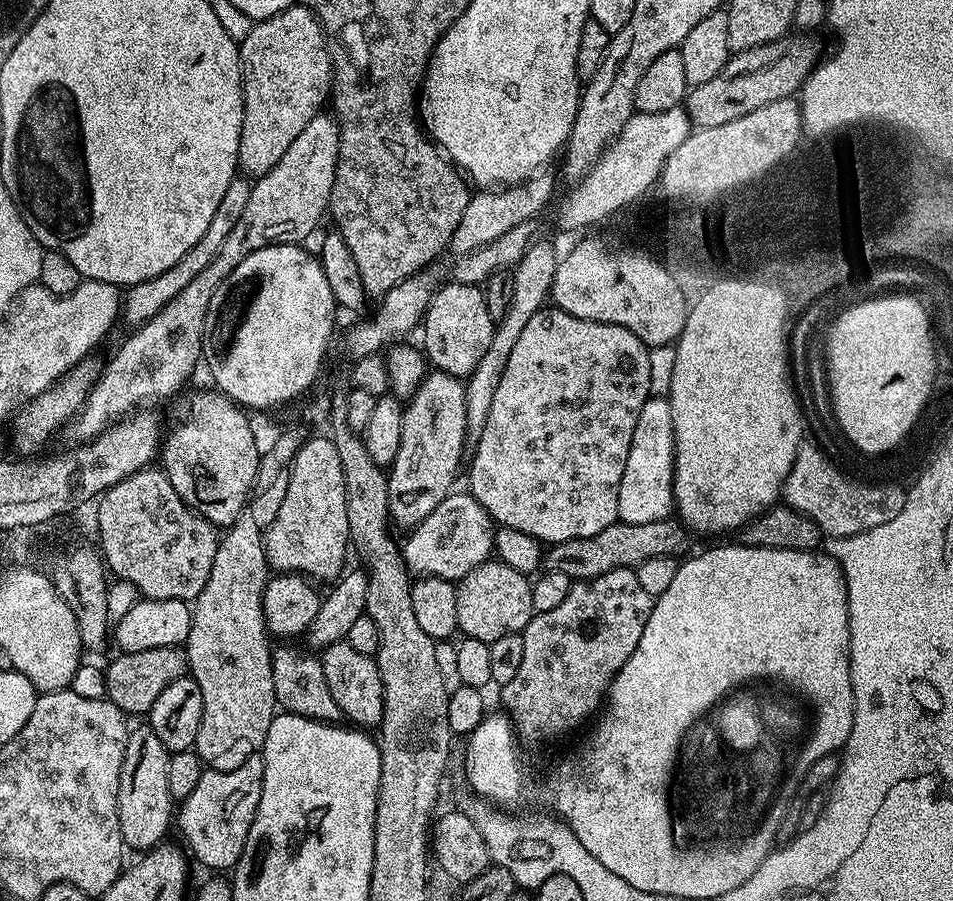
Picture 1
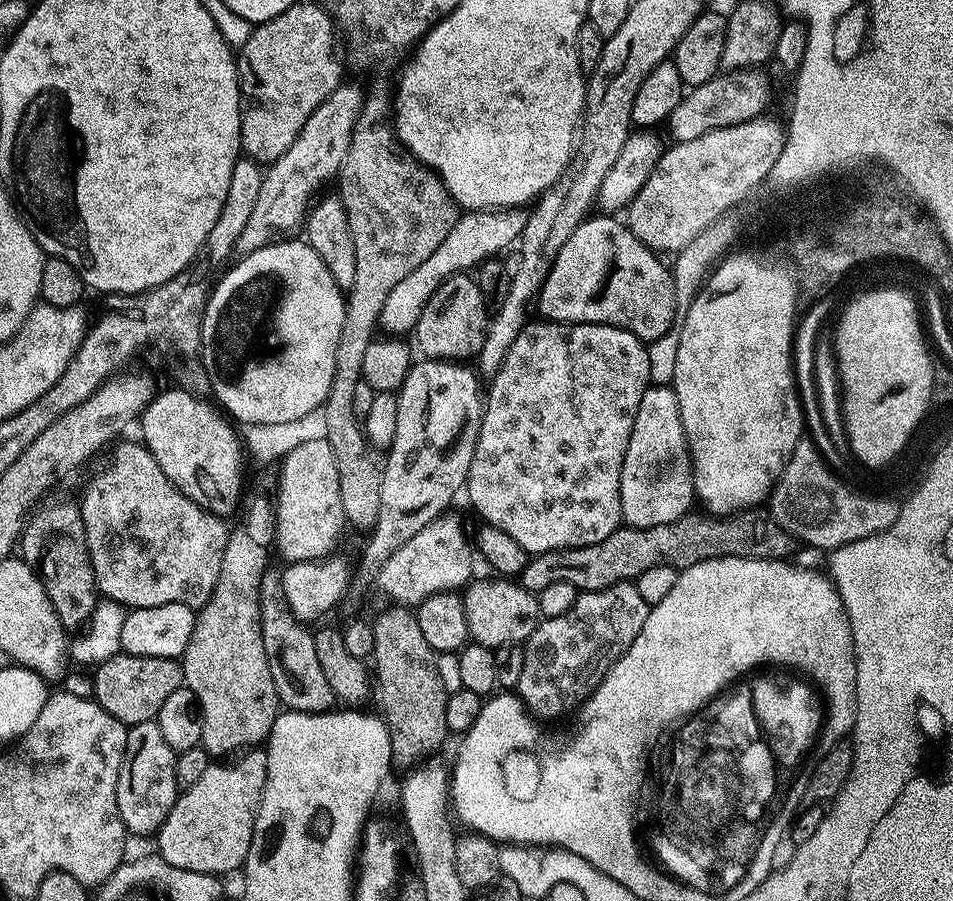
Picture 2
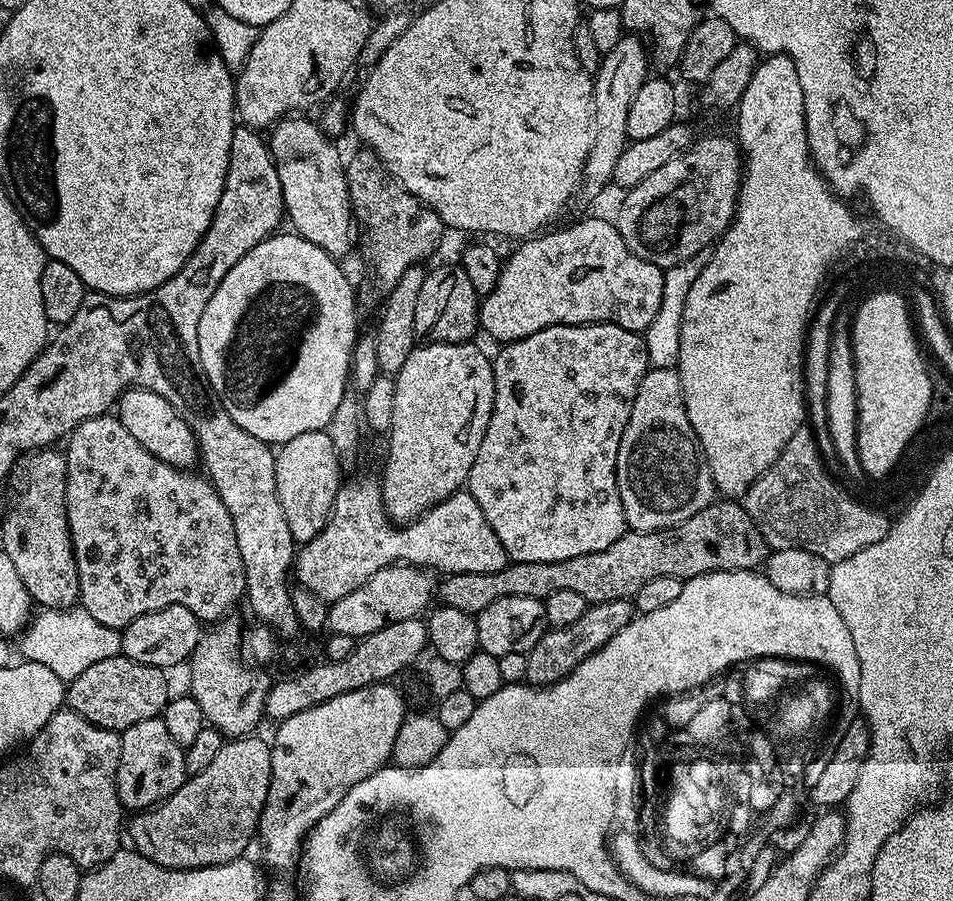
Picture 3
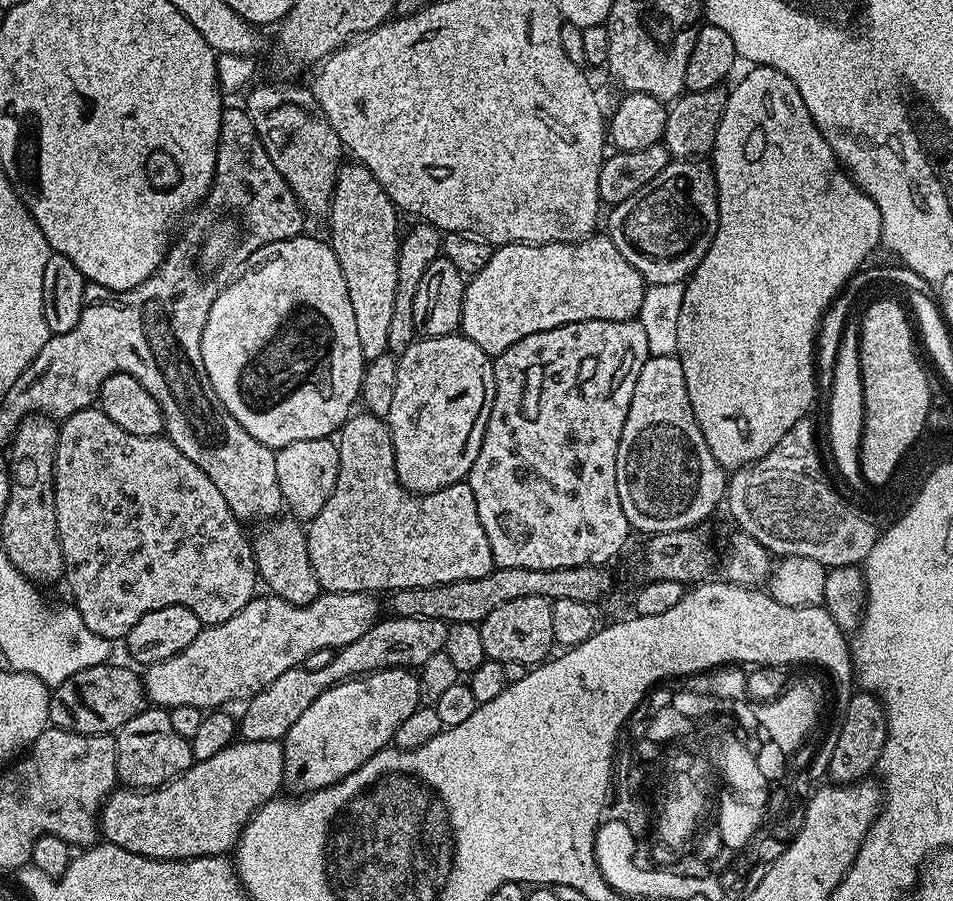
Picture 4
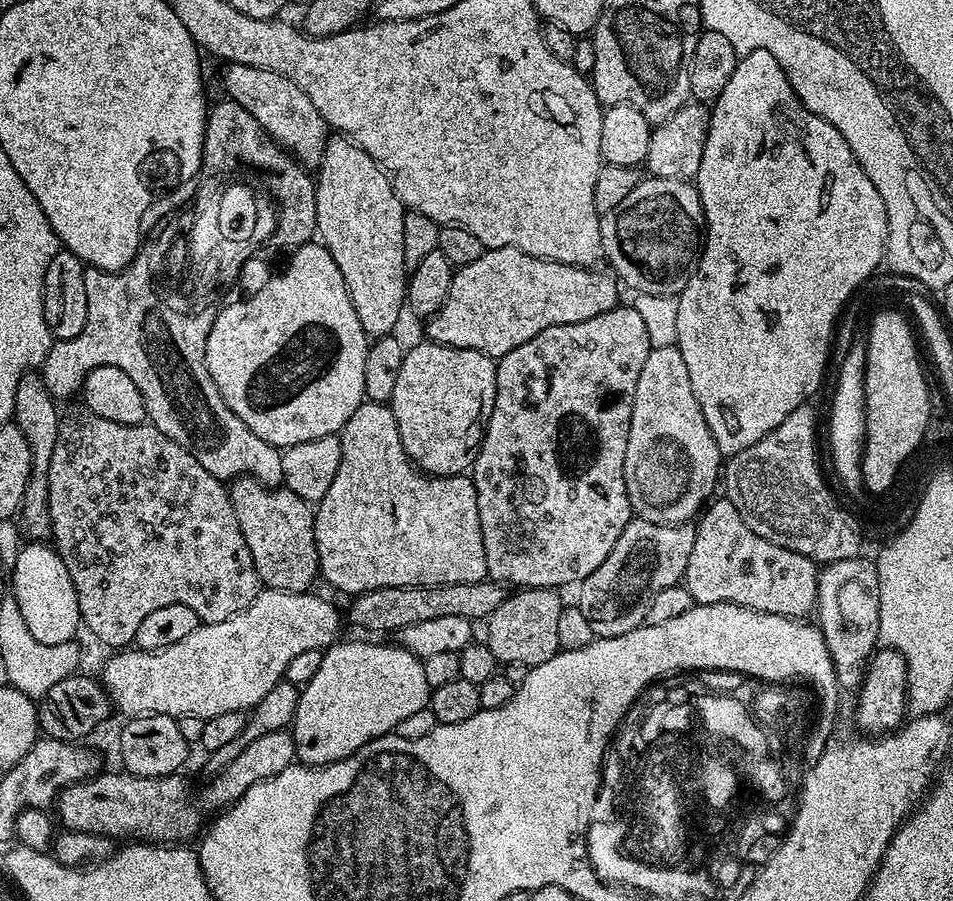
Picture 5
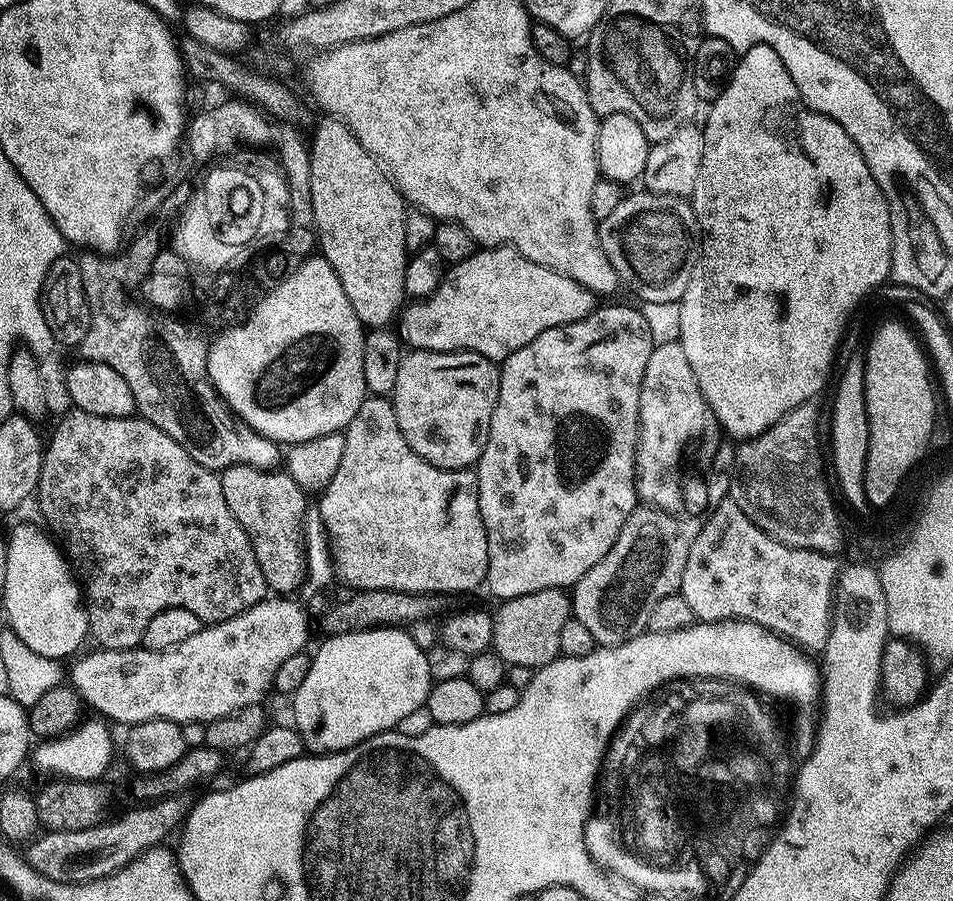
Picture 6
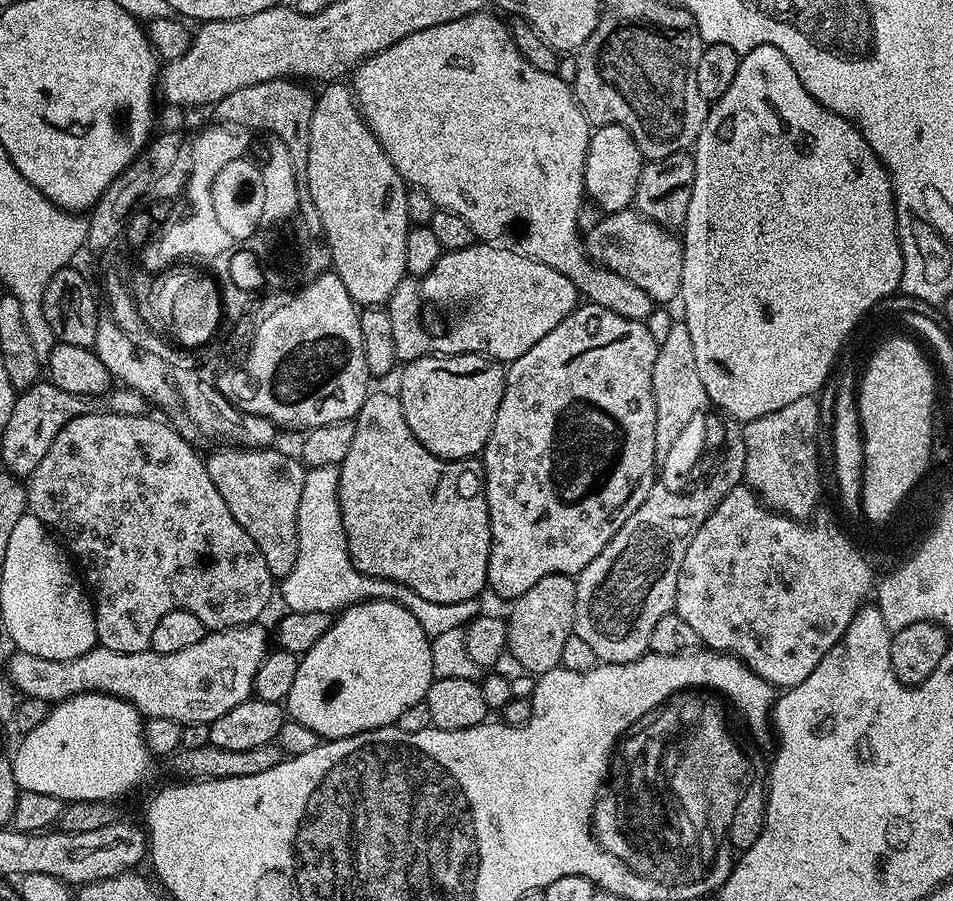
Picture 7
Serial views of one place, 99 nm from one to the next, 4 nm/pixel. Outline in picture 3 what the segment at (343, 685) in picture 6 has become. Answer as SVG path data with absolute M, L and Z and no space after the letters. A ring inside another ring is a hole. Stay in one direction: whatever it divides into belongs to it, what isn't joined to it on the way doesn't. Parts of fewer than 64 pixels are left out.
M383 682L371 687L356 689L328 701L316 704L310 709L294 714L275 725L276 737L271 737L272 777L270 790L266 794L266 806L260 815L258 844L264 847L264 860L276 872L288 872L297 867L302 856L302 841L312 828L356 784L370 778L378 769L391 761L394 738L398 738L398 726L402 726L406 715L404 696L394 686L395 683Z

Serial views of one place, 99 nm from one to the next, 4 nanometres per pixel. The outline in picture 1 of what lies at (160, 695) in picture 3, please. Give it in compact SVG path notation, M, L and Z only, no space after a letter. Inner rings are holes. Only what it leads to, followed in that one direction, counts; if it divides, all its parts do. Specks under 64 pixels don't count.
M158 646L158 650L138 650L117 655L117 660L105 667L106 699L129 717L143 717L158 702L158 694L178 678L189 675L188 653L180 646Z

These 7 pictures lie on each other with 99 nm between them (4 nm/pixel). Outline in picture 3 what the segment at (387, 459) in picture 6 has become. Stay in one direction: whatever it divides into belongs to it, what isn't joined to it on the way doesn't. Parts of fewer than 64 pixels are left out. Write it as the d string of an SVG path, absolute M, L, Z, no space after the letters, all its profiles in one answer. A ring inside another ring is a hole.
M360 476L357 480L341 483L332 512L328 516L328 525L312 540L299 545L294 557L294 580L299 587L310 590L325 602L338 598L346 598L346 594L354 594L358 586L370 582L378 570L391 564L414 564L418 568L431 570L436 574L469 572L470 574L490 574L502 570L509 564L509 558L502 542L498 542L498 534L490 530L490 522L486 522L486 514L482 514L482 506L474 502L474 498L466 490L455 492L441 504L436 504L419 516L417 520L403 526L397 526L384 513L384 499L380 493L381 481L372 476Z

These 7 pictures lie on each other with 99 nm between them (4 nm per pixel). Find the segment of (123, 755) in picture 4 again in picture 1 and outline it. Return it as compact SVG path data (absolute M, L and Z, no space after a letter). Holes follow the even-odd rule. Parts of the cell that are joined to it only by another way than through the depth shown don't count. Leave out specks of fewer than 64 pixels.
M151 726L143 727L133 727L128 734L118 782L118 822L124 843L129 849L151 850L167 837L164 835L168 827L173 827L174 801L167 776L170 767L169 750L162 746L162 738L154 734Z

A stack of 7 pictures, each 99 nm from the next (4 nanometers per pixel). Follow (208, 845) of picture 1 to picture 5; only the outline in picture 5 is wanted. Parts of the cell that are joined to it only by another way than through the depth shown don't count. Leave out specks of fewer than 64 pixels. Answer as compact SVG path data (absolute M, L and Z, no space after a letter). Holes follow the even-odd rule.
M291 731L266 733L260 738L255 738L254 742L242 750L238 758L234 758L234 762L220 773L213 775L208 780L209 784L200 793L192 792L191 786L183 780L183 775L180 774L133 776L132 773L123 770L117 770L117 772L104 770L87 780L81 780L79 784L71 784L70 787L63 788L54 801L54 809L56 808L54 816L59 823L61 820L65 824L63 827L69 832L85 832L111 838L129 836L127 839L132 842L188 842L191 836L201 835L206 824L204 812L219 813L238 798L242 798L246 790L250 790L250 786L274 778L282 770L292 767L295 763L297 763L296 746Z

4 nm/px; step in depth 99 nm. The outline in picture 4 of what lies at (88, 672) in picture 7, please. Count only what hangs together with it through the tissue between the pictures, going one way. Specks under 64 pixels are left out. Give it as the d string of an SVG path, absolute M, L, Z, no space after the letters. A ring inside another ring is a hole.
M324 592L306 606L294 606L271 594L260 594L234 618L221 624L201 627L198 638L174 658L166 658L143 669L144 695L155 707L171 710L178 706L194 706L201 710L220 710L231 700L247 701L264 687L270 686L286 670L303 665L314 650L333 648L339 650L361 638L381 619L380 604L371 592Z

